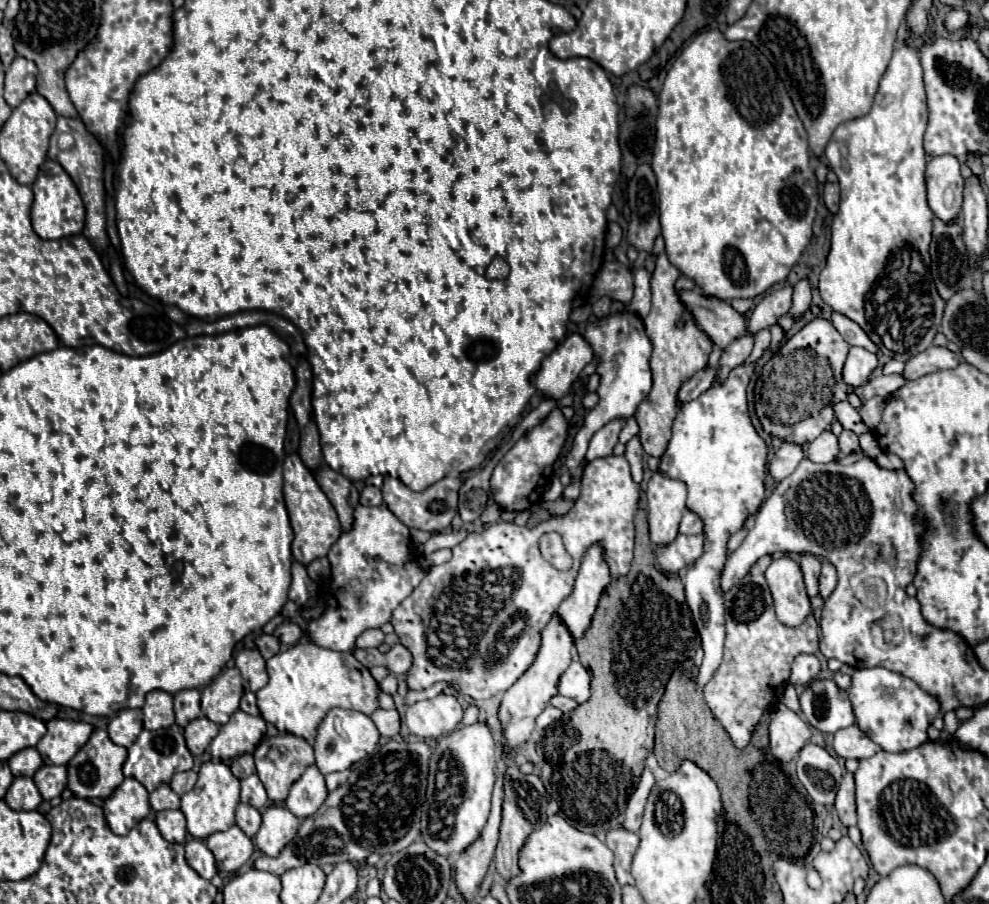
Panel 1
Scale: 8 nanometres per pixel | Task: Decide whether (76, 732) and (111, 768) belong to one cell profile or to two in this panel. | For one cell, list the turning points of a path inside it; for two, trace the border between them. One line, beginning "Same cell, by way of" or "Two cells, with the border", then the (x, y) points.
Two cells, with the border (66, 766), (79, 752), (79, 749), (87, 743), (96, 726)

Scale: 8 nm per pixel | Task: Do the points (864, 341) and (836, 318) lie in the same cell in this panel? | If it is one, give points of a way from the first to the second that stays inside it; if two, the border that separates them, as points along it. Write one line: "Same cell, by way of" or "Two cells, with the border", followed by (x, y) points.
Same cell, by way of (852, 326)

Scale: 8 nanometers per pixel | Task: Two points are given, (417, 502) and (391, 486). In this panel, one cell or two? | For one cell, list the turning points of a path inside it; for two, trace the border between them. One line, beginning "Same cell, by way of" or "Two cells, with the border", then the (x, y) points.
Same cell, by way of (404, 495)

